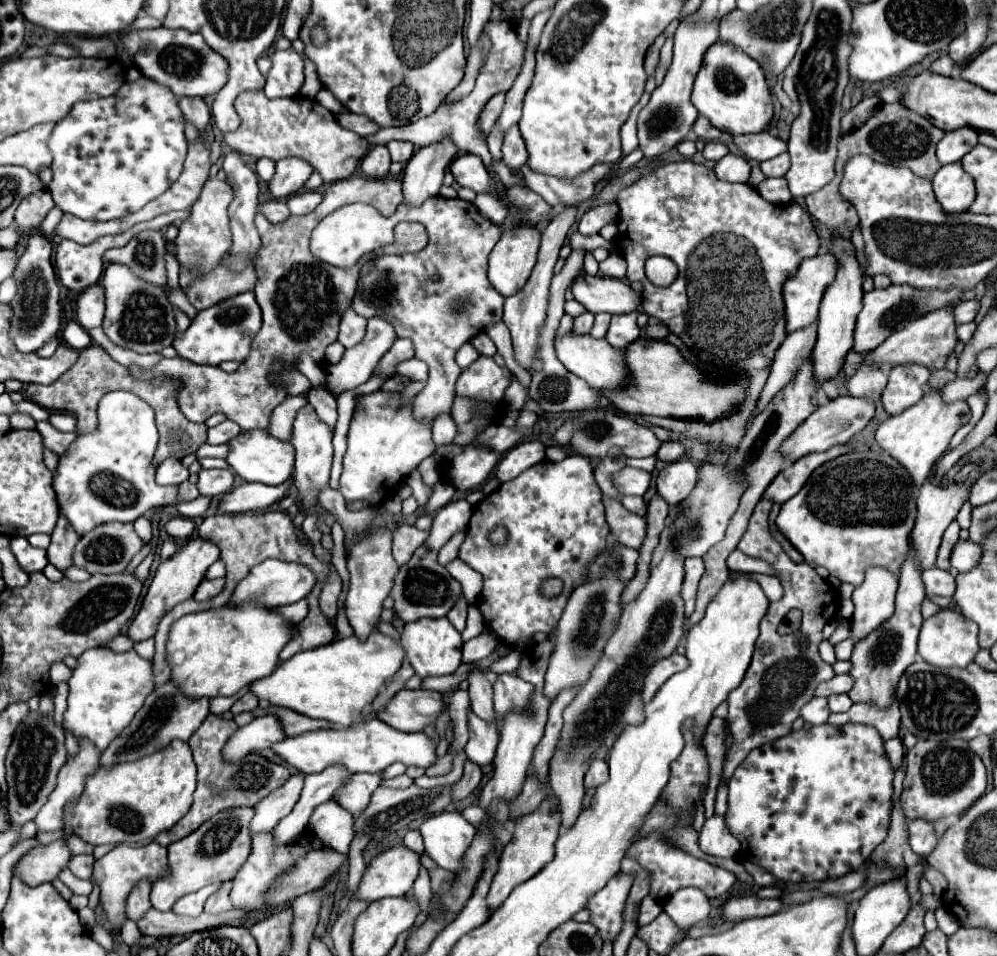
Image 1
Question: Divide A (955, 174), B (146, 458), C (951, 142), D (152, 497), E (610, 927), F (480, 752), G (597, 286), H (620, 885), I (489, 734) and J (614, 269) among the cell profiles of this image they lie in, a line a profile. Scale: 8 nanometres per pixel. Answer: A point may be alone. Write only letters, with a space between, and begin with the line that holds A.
A
B D
C
E H
F I
G
J

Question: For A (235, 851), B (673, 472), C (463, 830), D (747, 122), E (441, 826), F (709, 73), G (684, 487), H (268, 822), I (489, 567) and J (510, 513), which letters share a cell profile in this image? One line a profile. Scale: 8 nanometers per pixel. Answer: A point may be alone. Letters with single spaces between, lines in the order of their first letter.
A
B G
C E
D F
H
I J

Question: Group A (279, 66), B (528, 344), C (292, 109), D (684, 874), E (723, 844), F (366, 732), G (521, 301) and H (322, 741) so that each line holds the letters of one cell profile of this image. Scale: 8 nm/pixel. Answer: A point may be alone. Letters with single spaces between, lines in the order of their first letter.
A
B G
C
D
E
F H

